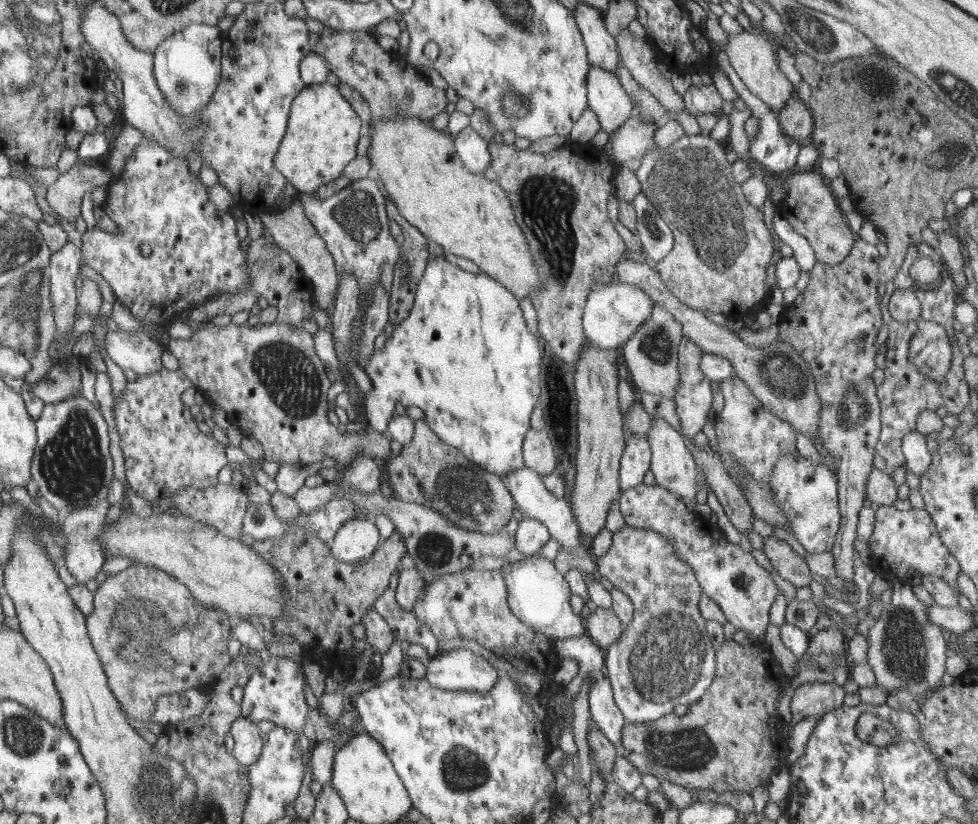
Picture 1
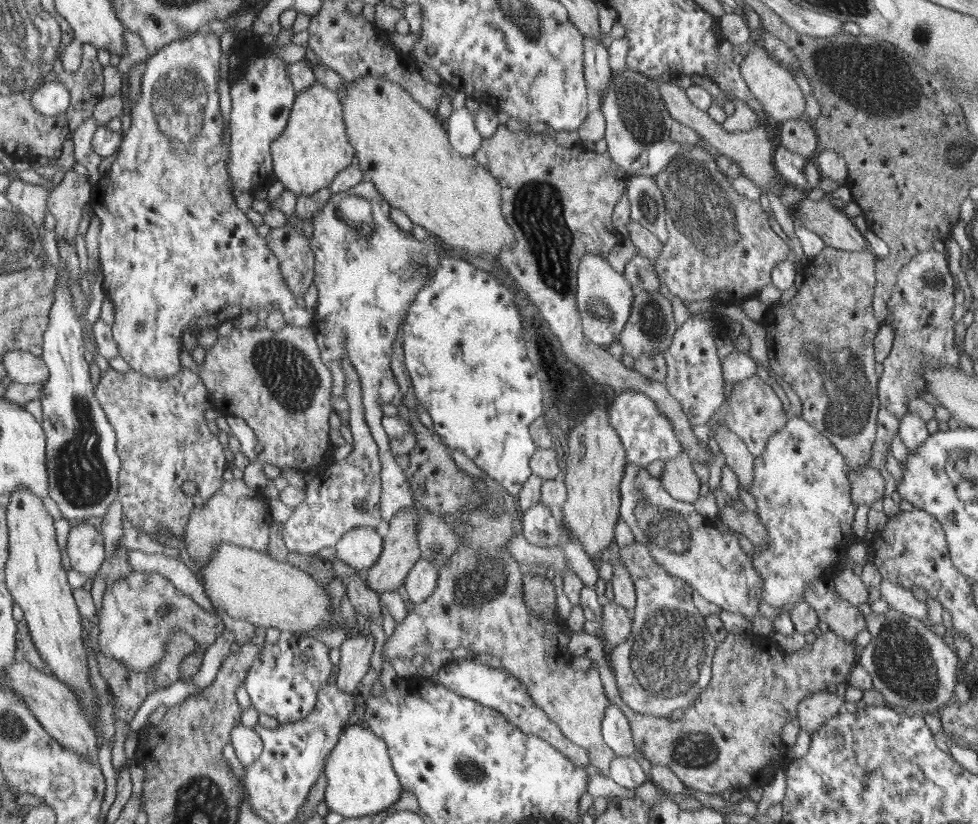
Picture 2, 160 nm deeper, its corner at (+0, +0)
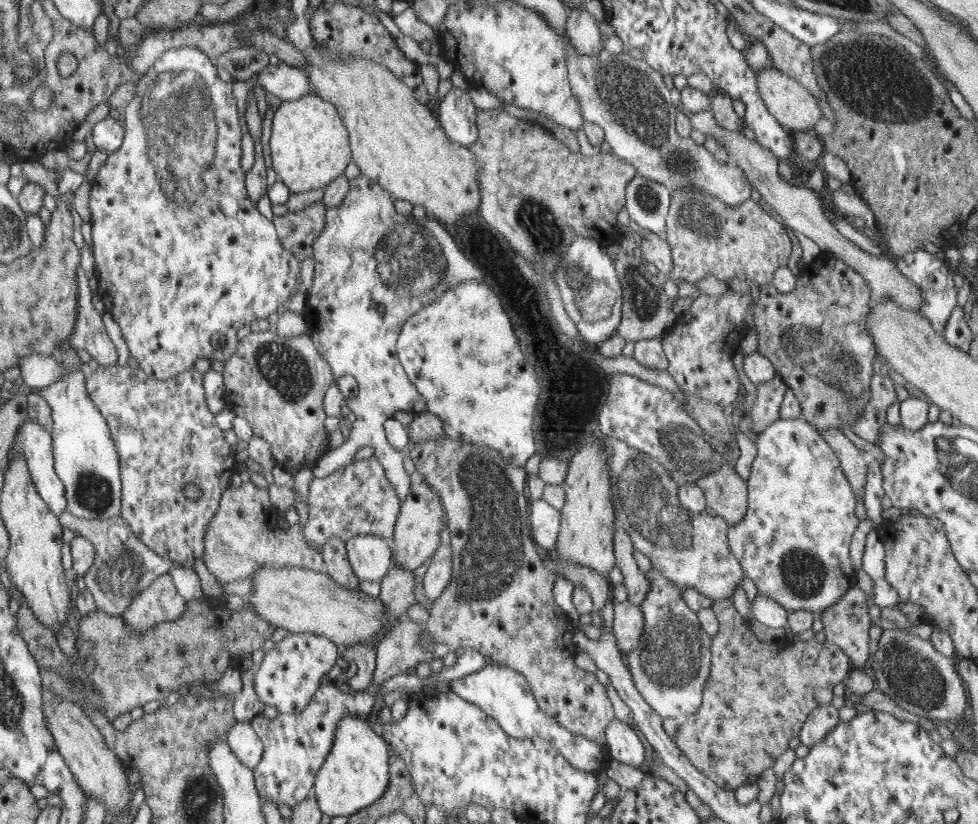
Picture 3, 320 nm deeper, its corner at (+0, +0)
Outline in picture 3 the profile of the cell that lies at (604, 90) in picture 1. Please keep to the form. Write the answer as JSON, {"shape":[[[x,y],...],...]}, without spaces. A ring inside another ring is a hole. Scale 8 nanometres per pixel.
{"shape":[[[584,7],[568,8],[567,27],[571,44],[584,56],[598,56],[602,47],[600,26]]]}

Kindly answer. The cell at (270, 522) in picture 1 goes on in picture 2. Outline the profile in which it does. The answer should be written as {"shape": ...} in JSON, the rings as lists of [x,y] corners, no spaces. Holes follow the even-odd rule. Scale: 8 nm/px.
{"shape":[[[345,357],[341,358],[341,367],[345,372],[347,381],[345,382],[344,398],[349,402],[350,419],[347,425],[351,428],[354,449],[350,455],[342,461],[327,463],[326,469],[317,472],[316,476],[307,482],[305,499],[297,504],[289,520],[282,524],[283,540],[288,551],[303,553],[304,555],[316,555],[323,548],[335,547],[338,540],[357,527],[384,528],[382,516],[380,516],[379,502],[381,497],[381,460],[379,459],[379,448],[371,435],[369,426],[364,420],[364,409],[361,403],[361,388],[356,371],[352,363]]]}

